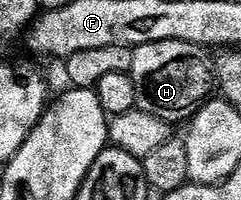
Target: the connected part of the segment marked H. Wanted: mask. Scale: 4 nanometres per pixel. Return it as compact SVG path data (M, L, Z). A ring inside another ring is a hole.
M153 41L134 48L129 74L136 87L136 108L172 125L190 120L217 91L214 58L208 48L189 41Z

